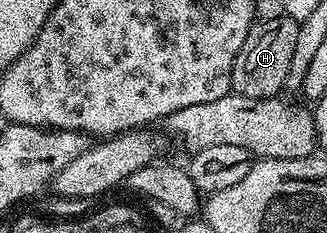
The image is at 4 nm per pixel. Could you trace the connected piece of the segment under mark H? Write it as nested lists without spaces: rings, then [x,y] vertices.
[[[289,16],[253,23],[246,35],[246,43],[242,43],[242,51],[238,51],[236,56],[232,72],[232,92],[246,99],[266,99],[277,96],[284,89],[286,79],[290,75],[290,63],[294,59],[294,47],[298,43],[299,26],[300,21]]]

